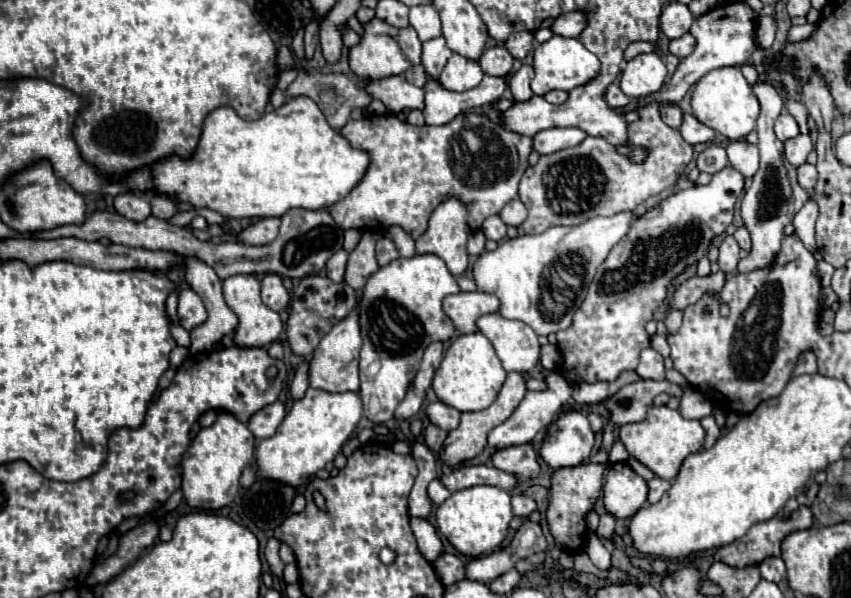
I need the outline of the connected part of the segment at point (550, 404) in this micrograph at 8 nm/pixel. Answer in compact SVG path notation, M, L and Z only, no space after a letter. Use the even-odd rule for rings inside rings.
M551 371L547 377L545 377L545 381L547 381L547 391L541 391L541 393L537 393L537 391L529 391L527 395L525 395L525 399L519 403L519 407L515 409L515 413L507 419L507 421L503 421L501 425L497 425L491 433L489 433L489 447L495 447L495 449L505 449L505 447L513 447L513 445L525 445L525 443L529 443L529 441L533 441L535 439L535 435L541 431L541 429L545 429L551 421L553 421L553 417L555 417L555 413L557 413L557 409L571 397L571 391L573 391L573 387L565 381L565 377L561 375L561 373L557 373L557 371Z

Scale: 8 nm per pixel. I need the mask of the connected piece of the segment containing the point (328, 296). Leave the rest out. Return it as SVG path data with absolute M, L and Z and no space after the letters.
M309 275L299 281L299 285L293 289L293 299L291 299L291 311L289 311L289 321L287 321L287 341L293 349L293 353L301 357L311 357L311 351L319 345L319 339L347 313L355 307L355 291L347 283L333 283L325 275Z

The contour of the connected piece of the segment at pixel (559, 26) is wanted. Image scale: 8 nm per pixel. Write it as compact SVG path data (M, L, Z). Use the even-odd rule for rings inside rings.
M571 11L571 13L563 13L555 19L551 31L555 35L563 35L563 37L579 37L583 27L587 27L587 15L583 11Z

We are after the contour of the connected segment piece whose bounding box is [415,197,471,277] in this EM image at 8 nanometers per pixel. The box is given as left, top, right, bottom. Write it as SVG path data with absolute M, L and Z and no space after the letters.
M447 197L431 215L427 231L415 241L417 253L433 253L439 255L447 269L457 277L467 269L467 237L469 237L469 223L467 223L467 205L459 197Z

